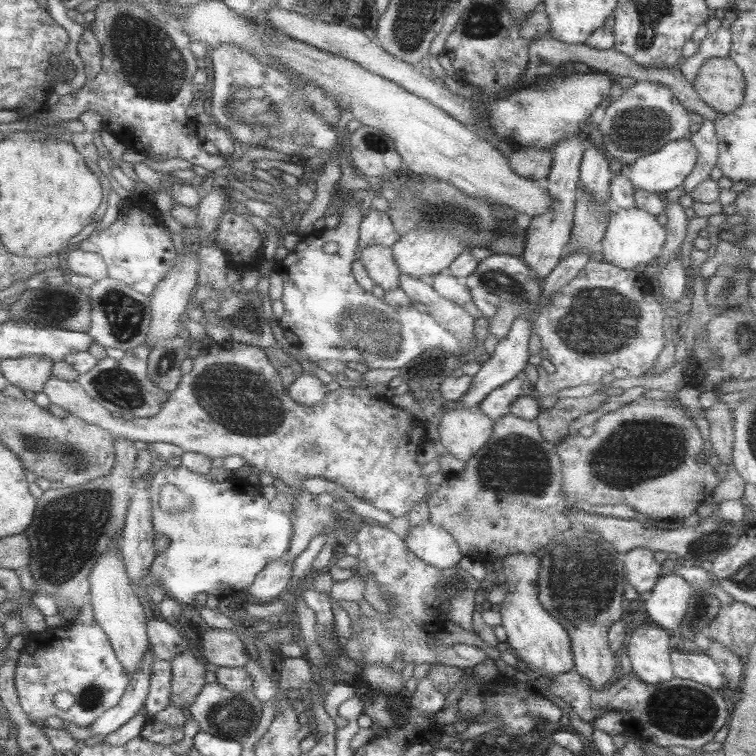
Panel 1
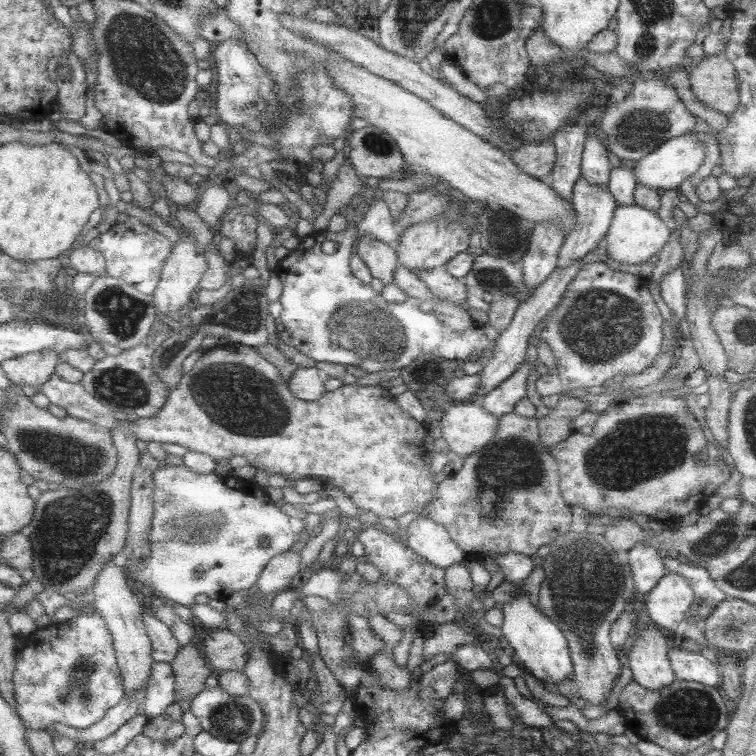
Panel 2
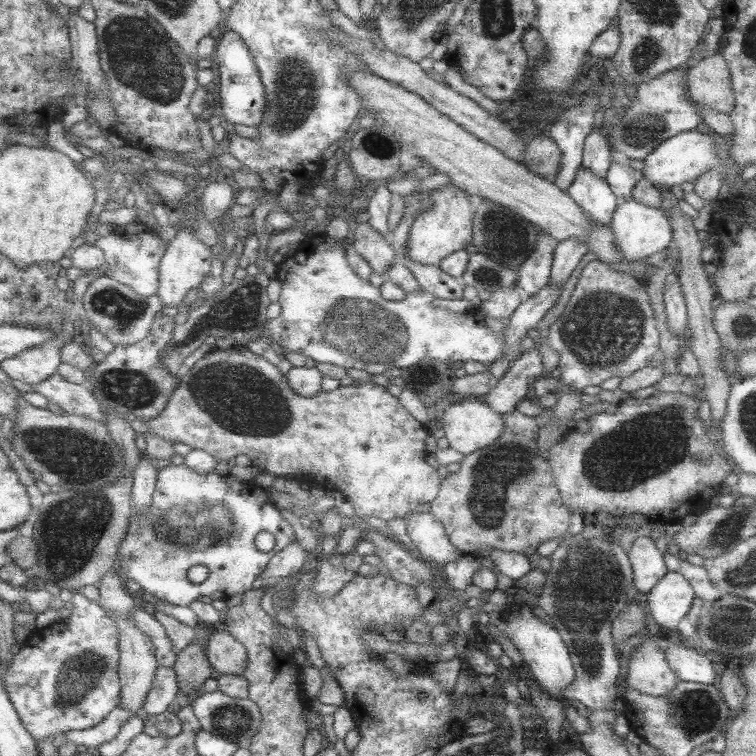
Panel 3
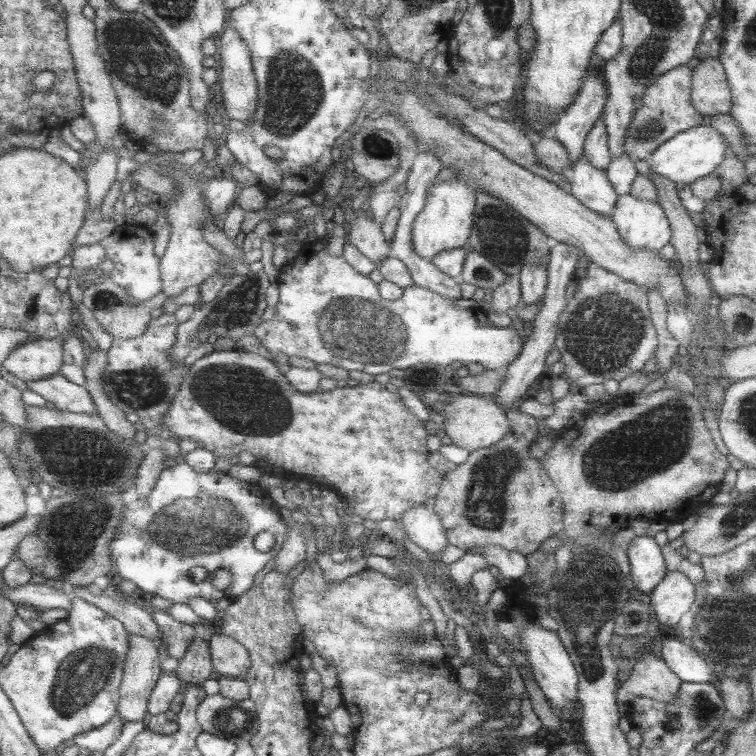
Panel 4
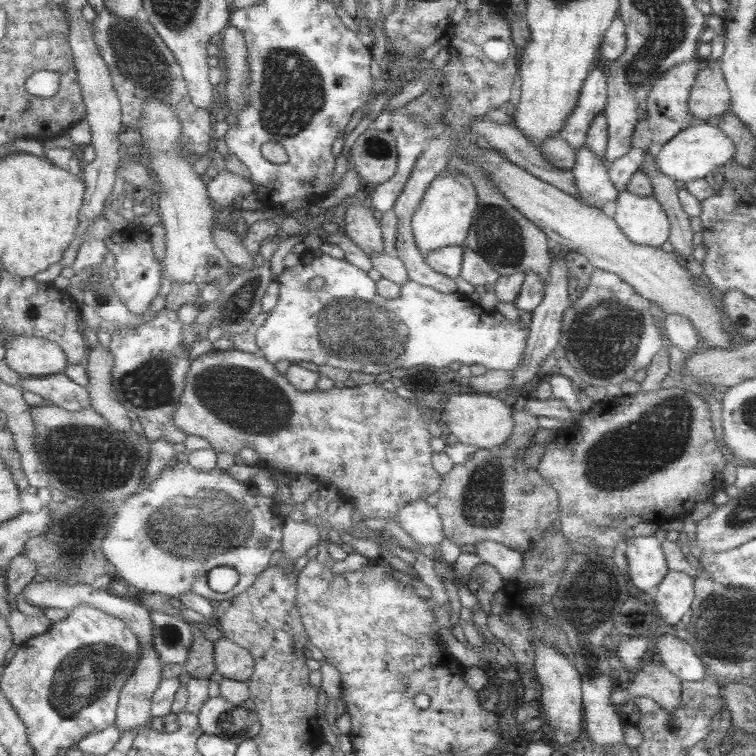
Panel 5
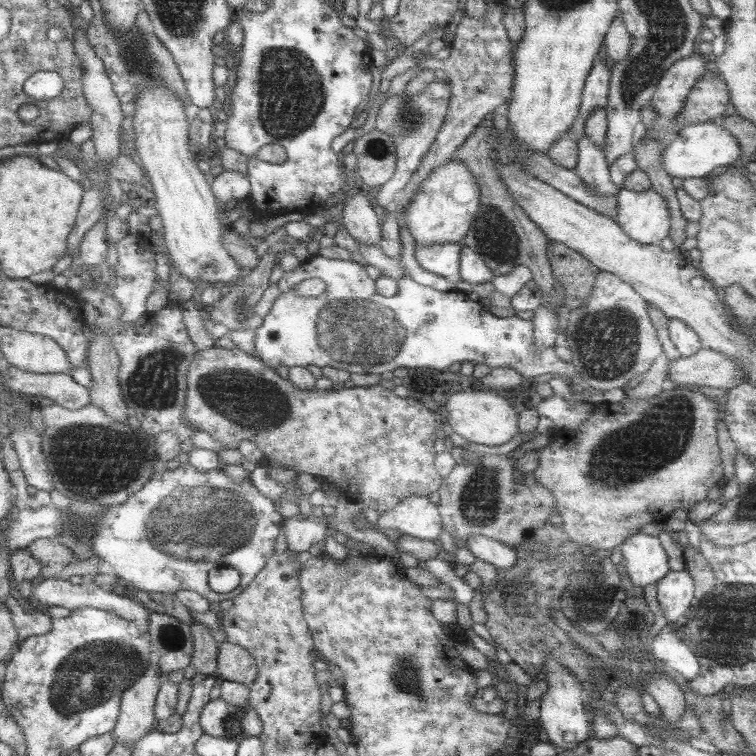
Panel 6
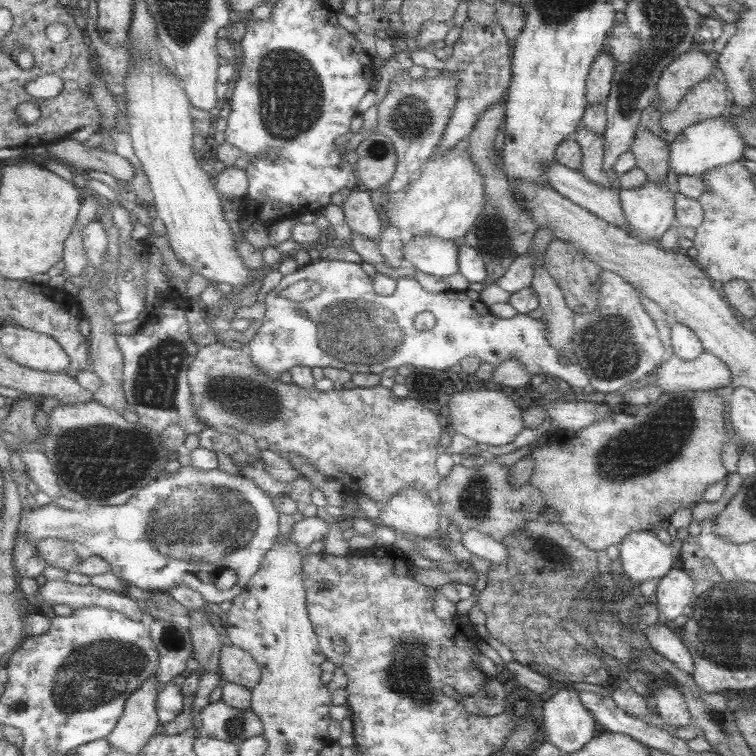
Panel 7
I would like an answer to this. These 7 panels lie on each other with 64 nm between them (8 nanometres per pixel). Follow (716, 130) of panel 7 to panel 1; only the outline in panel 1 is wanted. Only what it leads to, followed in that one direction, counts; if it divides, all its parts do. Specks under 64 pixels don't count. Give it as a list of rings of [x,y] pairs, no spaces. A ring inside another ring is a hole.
[[[687,138],[671,140],[657,152],[637,158],[631,166],[629,180],[635,190],[645,190],[653,194],[665,194],[667,190],[679,188],[683,180],[695,168],[697,150]]]

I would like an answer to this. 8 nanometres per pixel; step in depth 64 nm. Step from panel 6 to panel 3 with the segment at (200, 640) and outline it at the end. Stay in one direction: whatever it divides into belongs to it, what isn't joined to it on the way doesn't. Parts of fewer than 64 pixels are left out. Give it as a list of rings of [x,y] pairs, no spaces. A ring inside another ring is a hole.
[[[193,642],[179,654],[175,670],[179,674],[181,692],[187,696],[195,694],[197,690],[203,690],[203,684],[213,676],[215,668],[209,660],[207,648],[199,642]]]

